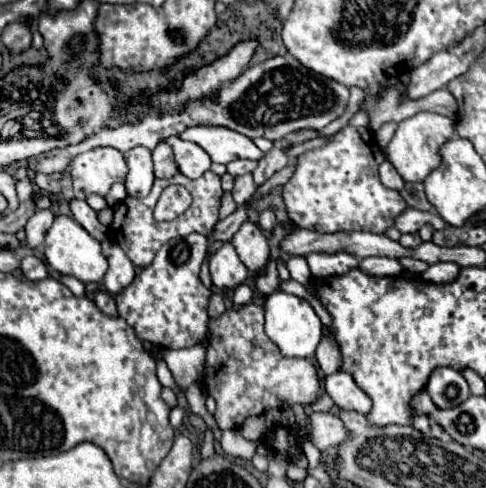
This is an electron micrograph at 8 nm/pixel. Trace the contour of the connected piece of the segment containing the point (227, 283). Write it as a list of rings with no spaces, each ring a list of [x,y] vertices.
[[[223,243],[221,249],[209,259],[209,269],[211,269],[211,279],[215,287],[235,289],[237,285],[245,283],[245,279],[255,279],[257,275],[263,275],[267,271],[267,265],[261,271],[253,273],[241,263],[233,243]]]

